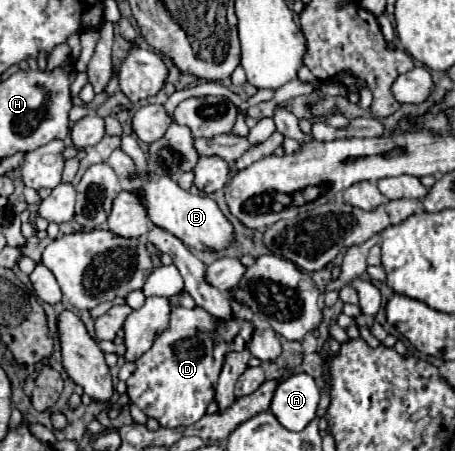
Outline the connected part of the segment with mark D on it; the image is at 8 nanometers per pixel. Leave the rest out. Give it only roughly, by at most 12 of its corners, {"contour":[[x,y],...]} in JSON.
{"contour":[[173,306],[127,380],[163,428],[205,416],[255,324]]}

